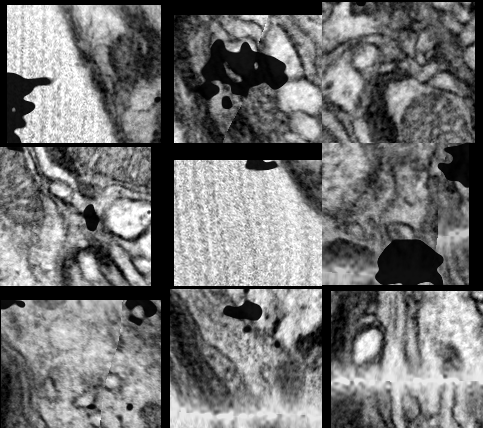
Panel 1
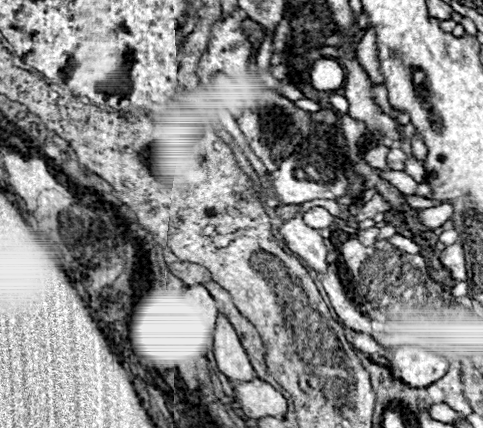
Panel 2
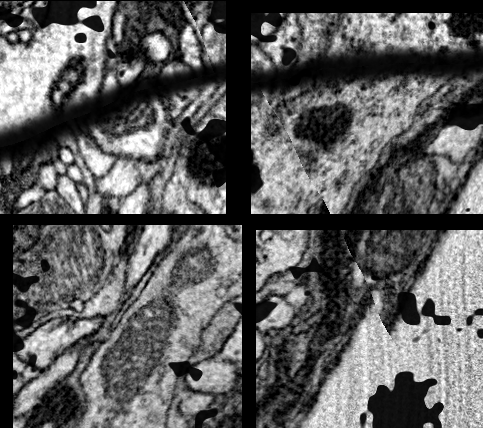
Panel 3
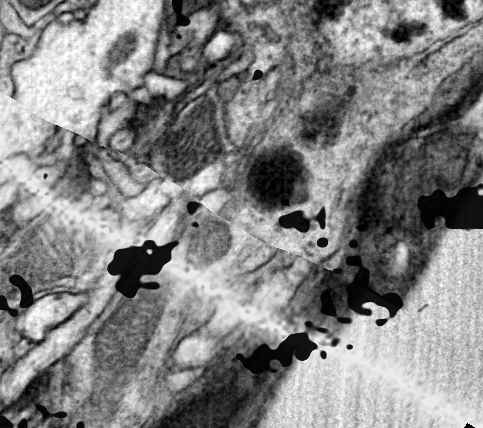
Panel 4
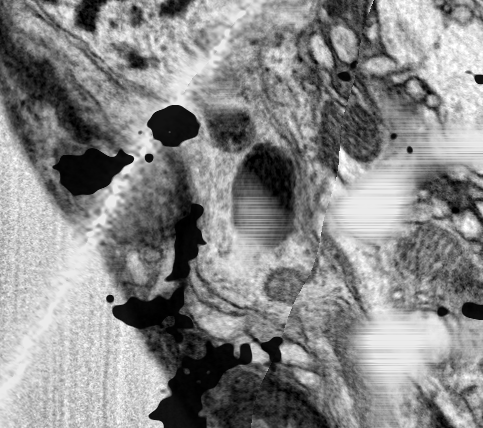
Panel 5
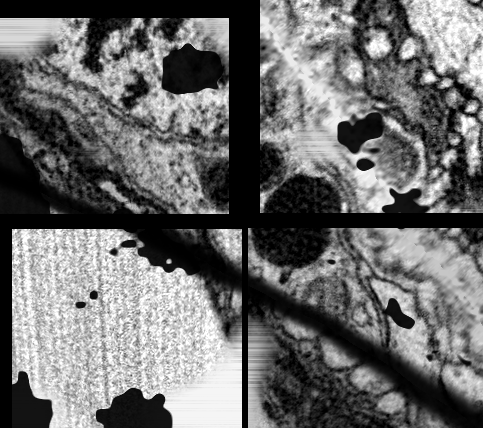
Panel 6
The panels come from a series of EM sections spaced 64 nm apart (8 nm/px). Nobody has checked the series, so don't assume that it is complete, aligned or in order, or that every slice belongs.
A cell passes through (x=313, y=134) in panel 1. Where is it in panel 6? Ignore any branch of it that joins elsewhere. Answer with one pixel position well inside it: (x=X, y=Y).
(x=393, y=402)

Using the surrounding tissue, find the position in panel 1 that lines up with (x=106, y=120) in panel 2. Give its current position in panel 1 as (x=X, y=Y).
(x=301, y=381)

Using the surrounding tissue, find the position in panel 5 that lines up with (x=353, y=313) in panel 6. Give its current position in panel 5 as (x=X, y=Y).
(x=321, y=270)

